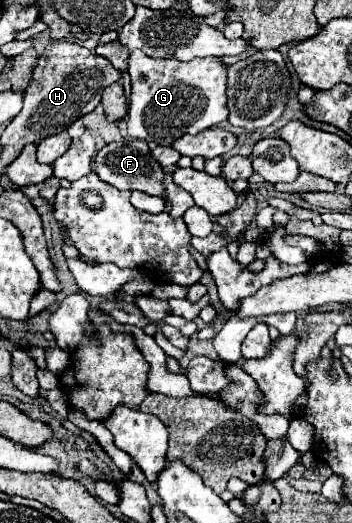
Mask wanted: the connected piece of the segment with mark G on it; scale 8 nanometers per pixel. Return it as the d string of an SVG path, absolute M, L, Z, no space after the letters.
M142 52L130 54L128 74L132 78L128 136L144 142L170 146L184 134L196 134L228 118L228 66L220 58L198 58L180 62L176 58L150 58Z

